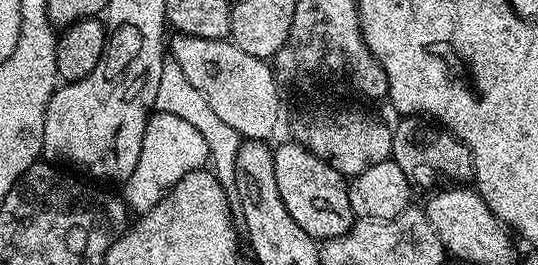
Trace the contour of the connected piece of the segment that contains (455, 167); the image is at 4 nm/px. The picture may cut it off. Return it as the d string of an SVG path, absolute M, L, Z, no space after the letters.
M404 115L392 130L390 160L402 167L402 175L413 186L431 190L441 183L468 183L473 180L472 152L454 134L420 115Z

